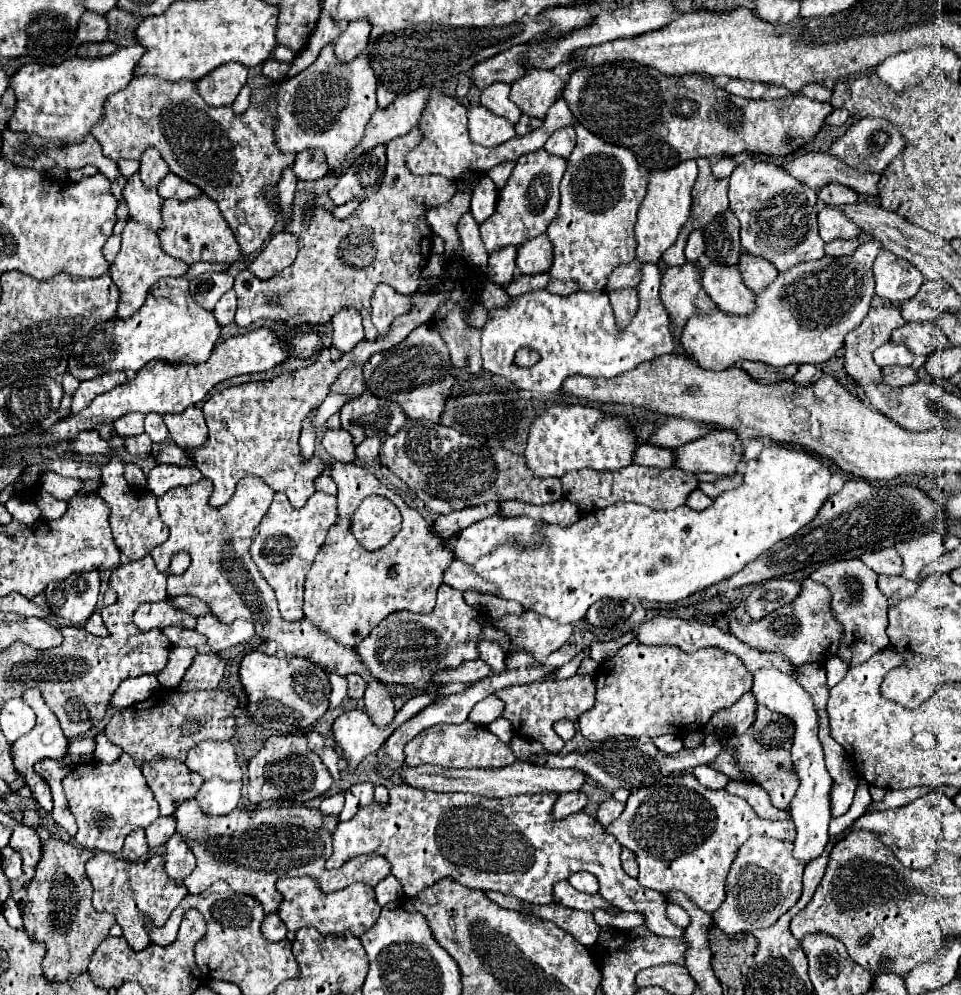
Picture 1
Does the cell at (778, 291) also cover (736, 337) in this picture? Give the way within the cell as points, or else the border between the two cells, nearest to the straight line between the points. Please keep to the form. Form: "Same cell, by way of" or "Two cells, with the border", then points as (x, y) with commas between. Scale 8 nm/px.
Same cell, by way of (760, 315)

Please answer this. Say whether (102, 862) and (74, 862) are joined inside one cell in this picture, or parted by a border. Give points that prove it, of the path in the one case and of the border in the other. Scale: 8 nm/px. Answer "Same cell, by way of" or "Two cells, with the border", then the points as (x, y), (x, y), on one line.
Two cells, with the border (95, 852), (95, 855), (86, 865), (88, 879), (93, 885), (92, 905), (96, 908), (96, 911), (110, 912), (115, 917), (116, 924)

